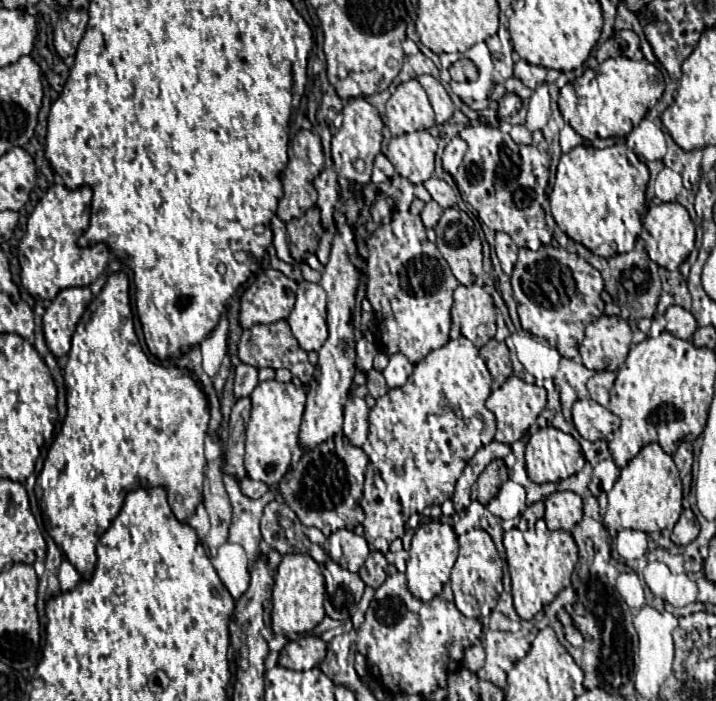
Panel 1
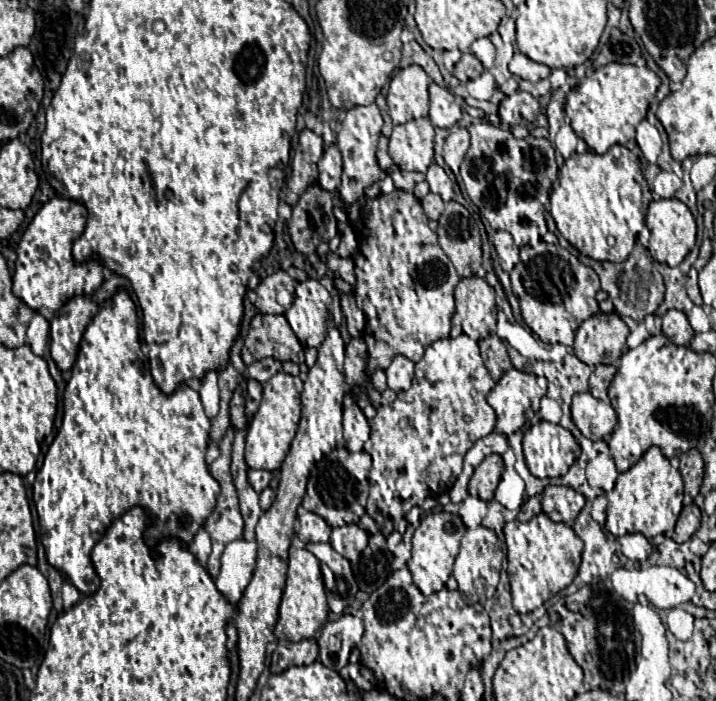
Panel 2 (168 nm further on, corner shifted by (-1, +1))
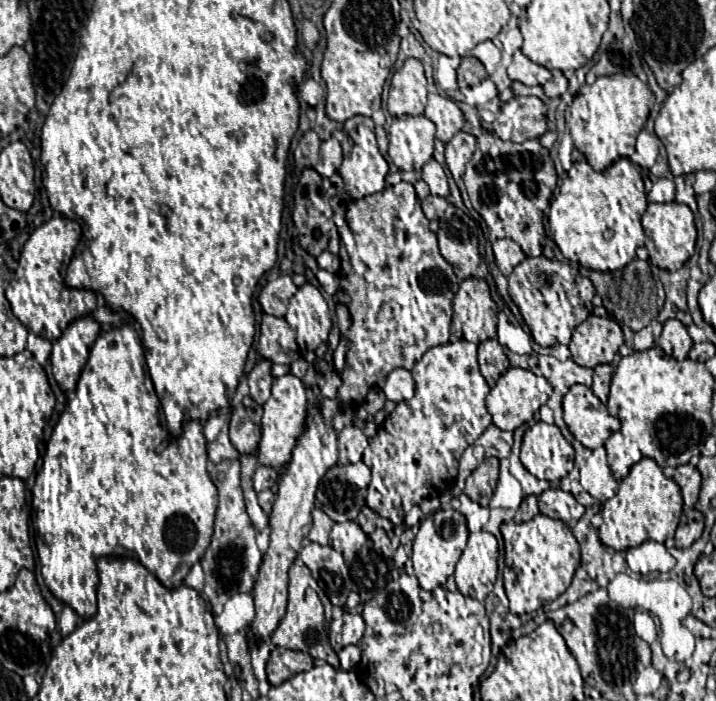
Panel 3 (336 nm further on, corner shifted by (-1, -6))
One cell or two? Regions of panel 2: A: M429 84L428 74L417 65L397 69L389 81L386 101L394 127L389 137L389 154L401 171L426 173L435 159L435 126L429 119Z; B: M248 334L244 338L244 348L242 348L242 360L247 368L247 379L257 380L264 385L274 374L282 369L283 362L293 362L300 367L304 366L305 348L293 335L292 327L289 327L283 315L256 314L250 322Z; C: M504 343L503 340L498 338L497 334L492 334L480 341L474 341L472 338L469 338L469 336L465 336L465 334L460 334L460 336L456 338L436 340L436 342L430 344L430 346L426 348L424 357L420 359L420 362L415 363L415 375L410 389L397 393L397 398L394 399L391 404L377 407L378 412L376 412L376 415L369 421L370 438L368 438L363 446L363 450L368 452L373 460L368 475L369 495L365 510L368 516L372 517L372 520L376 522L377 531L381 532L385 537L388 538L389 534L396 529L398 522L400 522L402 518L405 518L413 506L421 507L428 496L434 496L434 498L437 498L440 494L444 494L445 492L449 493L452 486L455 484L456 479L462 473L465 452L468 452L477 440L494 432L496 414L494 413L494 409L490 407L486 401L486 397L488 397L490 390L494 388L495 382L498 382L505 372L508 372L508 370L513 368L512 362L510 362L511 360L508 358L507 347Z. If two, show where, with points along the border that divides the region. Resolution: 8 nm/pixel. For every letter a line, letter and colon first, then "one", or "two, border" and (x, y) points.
A: two, border (428, 117), (410, 119), (405, 123), (393, 126)
B: two, border (281, 363), (277, 359), (264, 357), (246, 366)
C: two, border (477, 341), (480, 357), (494, 383)

